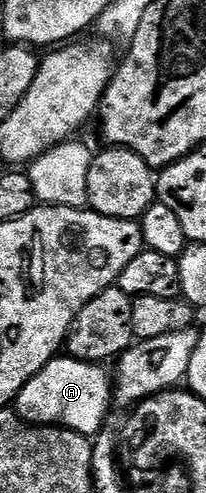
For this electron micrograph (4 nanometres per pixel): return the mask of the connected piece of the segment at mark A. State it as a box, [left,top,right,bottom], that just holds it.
[16,357,112,437]

